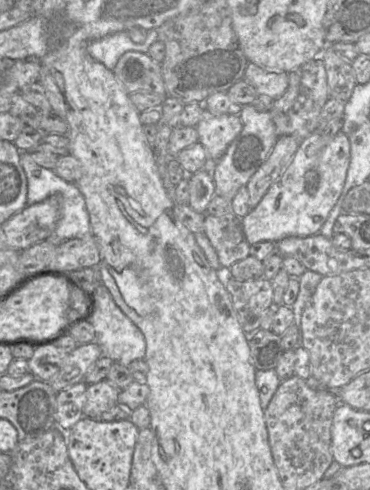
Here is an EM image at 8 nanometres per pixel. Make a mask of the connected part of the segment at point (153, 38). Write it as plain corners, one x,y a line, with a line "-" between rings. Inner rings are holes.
156,29
147,31
147,37
143,43
135,43
127,32
116,32
96,40
90,40
87,45
89,55
101,62
109,70
113,70
119,58
127,51
147,53
149,47
158,41

